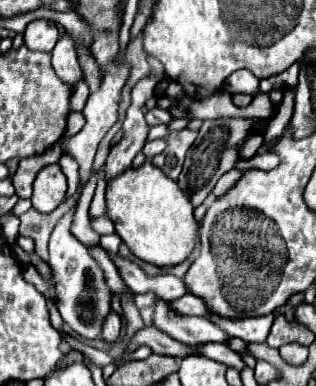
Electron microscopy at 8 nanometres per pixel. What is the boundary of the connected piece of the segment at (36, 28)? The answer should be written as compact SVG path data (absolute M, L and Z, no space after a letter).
M46 18L32 20L24 32L24 42L30 50L40 50L40 52L52 52L52 48L58 42L58 28L54 22Z

